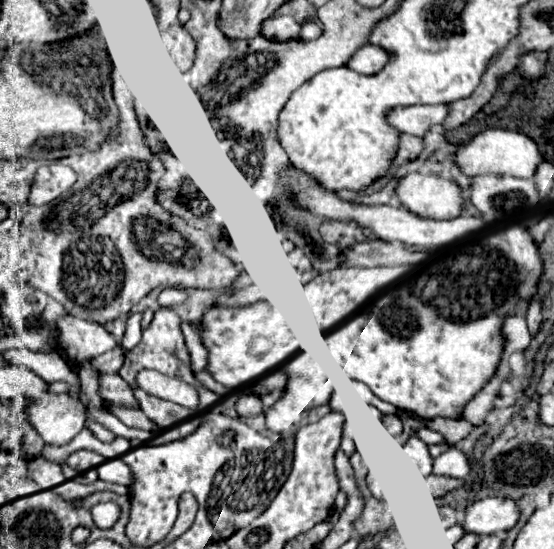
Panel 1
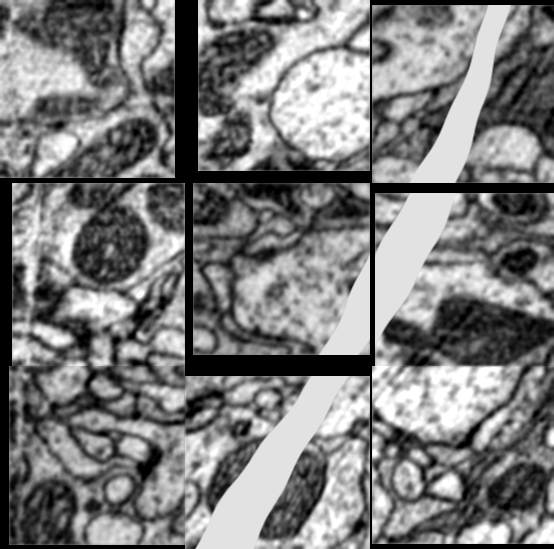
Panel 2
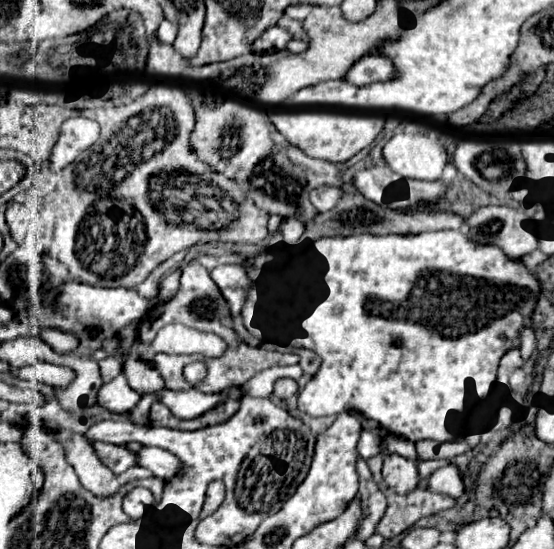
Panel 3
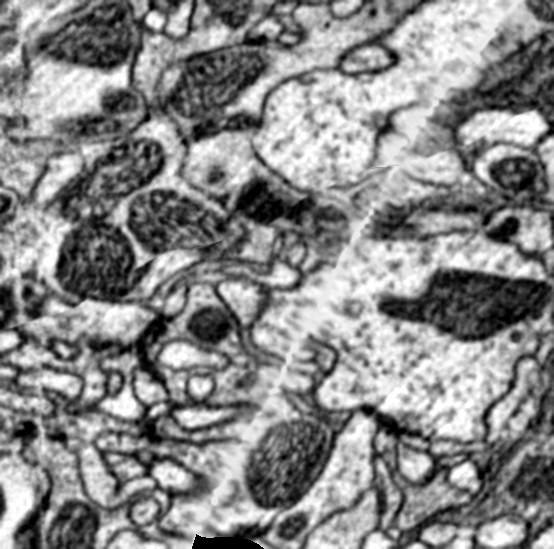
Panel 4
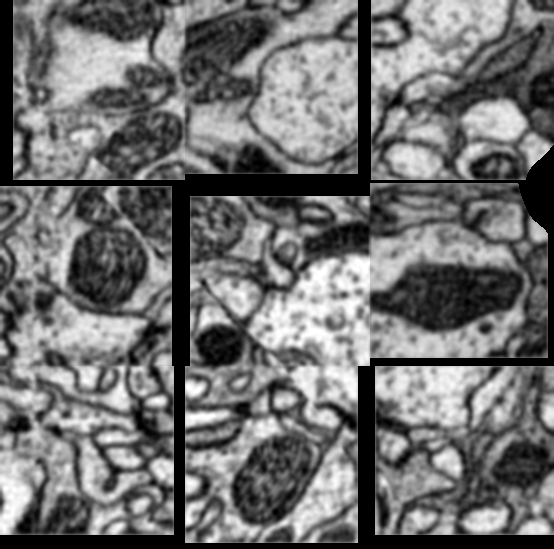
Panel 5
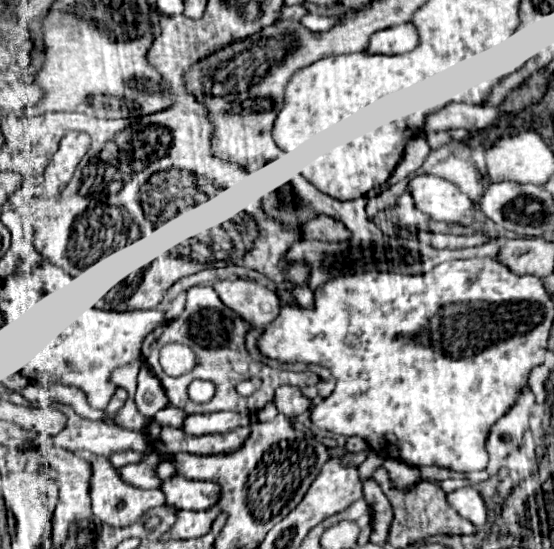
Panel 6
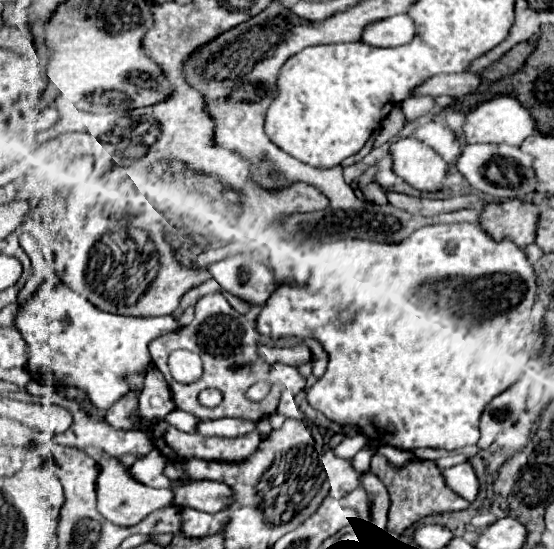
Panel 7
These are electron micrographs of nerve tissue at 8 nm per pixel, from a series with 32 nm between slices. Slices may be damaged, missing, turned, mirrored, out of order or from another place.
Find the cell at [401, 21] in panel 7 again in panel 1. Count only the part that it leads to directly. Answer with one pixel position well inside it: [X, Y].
[369, 59]

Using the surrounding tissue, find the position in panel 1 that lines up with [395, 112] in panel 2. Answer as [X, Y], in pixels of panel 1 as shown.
[418, 124]

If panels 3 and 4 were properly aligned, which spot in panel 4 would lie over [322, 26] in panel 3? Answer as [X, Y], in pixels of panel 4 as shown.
[308, 20]

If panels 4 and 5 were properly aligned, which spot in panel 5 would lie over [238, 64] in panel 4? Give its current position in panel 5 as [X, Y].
[231, 32]

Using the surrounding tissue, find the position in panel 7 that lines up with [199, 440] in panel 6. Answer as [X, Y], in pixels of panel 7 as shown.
[206, 443]

